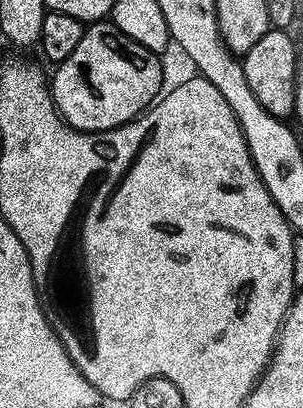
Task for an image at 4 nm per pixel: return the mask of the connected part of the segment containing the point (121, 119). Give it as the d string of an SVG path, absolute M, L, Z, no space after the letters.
M110 19L88 24L73 55L54 66L55 77L53 73L49 81L51 97L64 121L82 133L104 133L128 125L164 88L163 65L159 60L160 54L129 39Z

